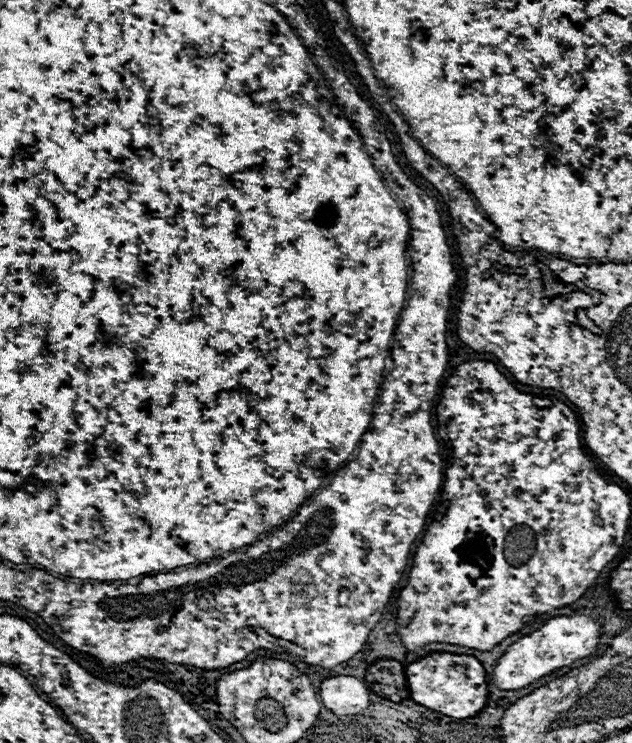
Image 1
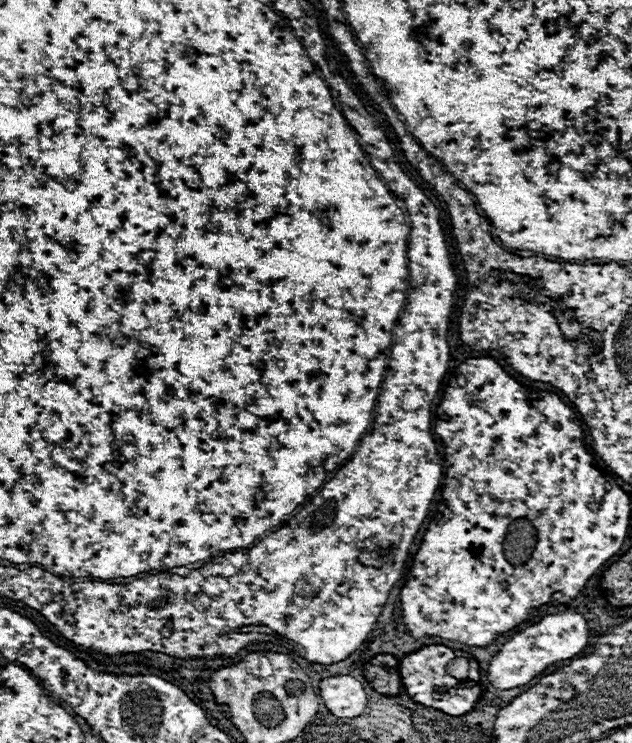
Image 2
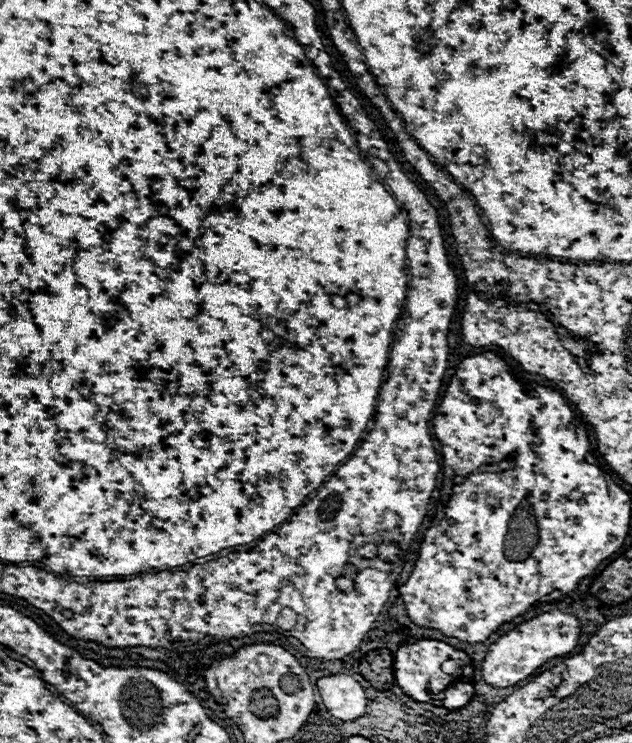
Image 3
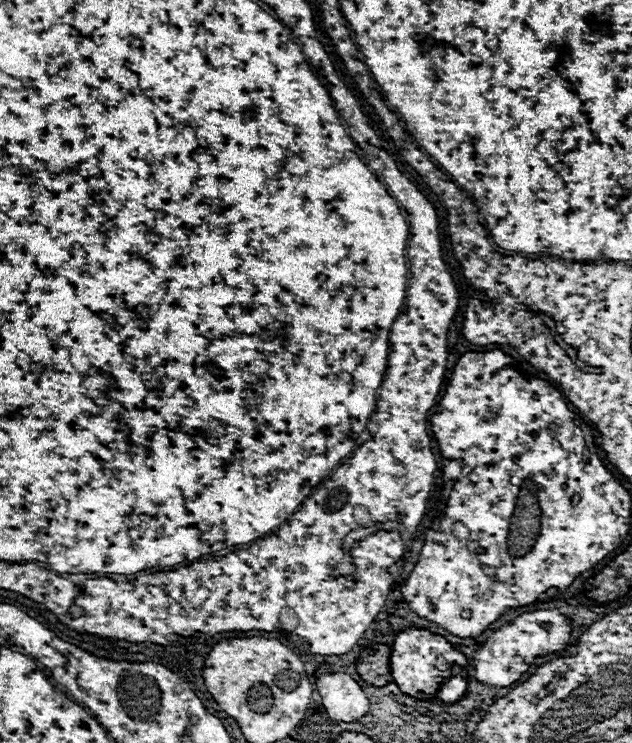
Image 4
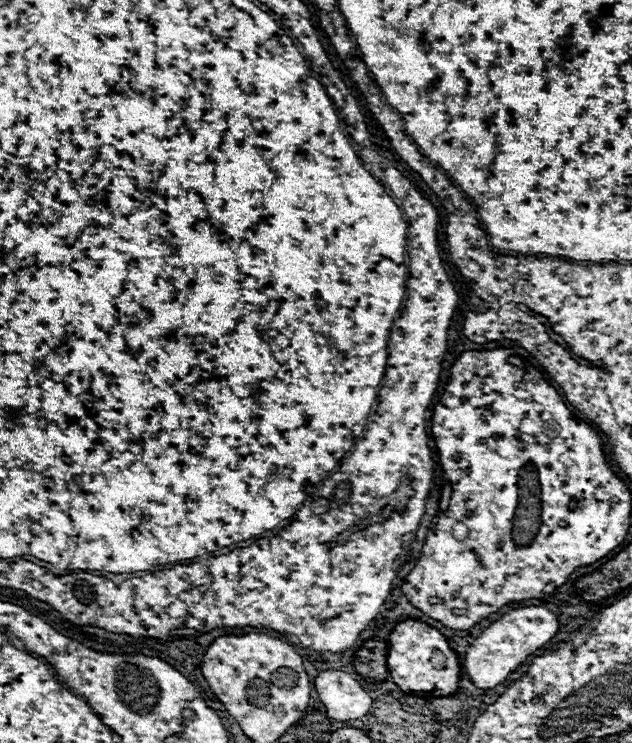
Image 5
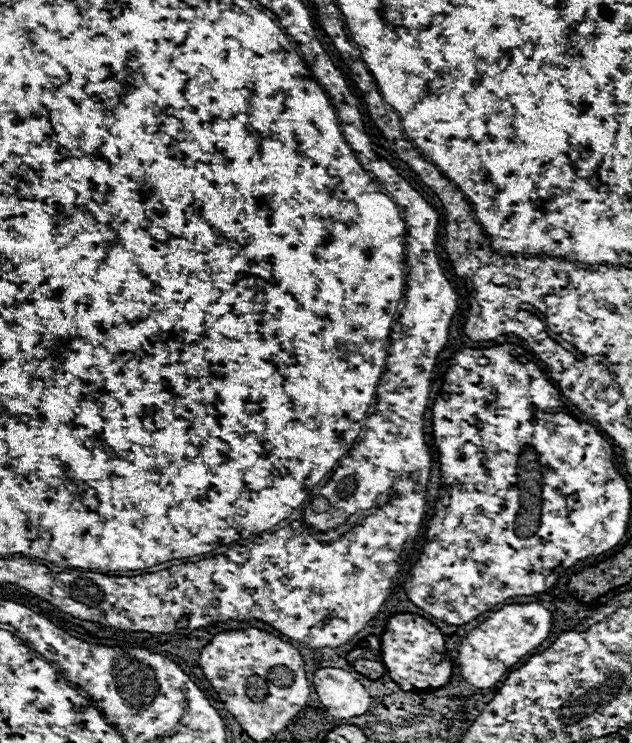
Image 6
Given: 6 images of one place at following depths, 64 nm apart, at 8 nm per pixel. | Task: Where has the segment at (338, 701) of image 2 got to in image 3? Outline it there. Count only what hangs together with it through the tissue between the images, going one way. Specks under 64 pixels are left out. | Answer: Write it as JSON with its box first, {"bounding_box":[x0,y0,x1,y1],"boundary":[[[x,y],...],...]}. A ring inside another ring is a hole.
{"bounding_box":[318,674,366,722],"boundary":[[[348,674],[324,676],[318,680],[318,690],[326,710],[344,722],[356,720],[366,714],[366,694],[364,688]]]}

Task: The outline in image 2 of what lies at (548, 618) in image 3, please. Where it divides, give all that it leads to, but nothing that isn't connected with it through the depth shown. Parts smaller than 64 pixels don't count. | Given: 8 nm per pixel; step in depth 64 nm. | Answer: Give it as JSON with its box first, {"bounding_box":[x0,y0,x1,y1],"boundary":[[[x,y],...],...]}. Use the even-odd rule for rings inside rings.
{"bounding_box":[486,612,588,690],"boundary":[[[576,612],[548,614],[538,624],[532,624],[522,632],[516,632],[508,642],[504,642],[500,650],[492,656],[486,676],[494,688],[510,690],[530,682],[532,678],[542,674],[548,666],[578,656],[586,646],[588,646],[588,626],[580,614]]]}

